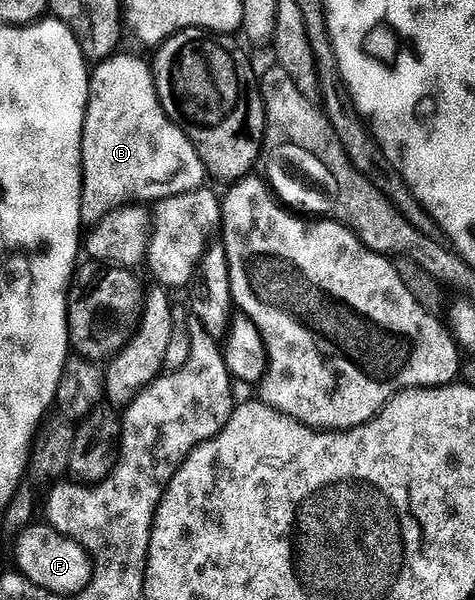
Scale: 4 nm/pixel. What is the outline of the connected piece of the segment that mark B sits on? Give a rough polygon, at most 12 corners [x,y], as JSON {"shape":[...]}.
{"shape":[[150,63],[90,73],[83,218],[208,183]]}

